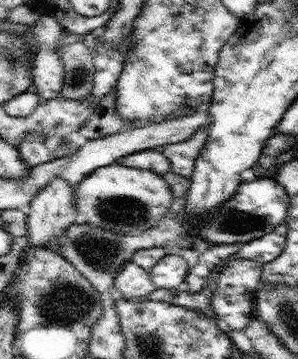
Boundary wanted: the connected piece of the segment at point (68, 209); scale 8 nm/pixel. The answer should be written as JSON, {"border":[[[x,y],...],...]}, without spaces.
{"border":[[[54,177],[38,191],[27,215],[28,246],[46,247],[50,238],[60,240],[76,220],[75,187],[62,177]]]}

